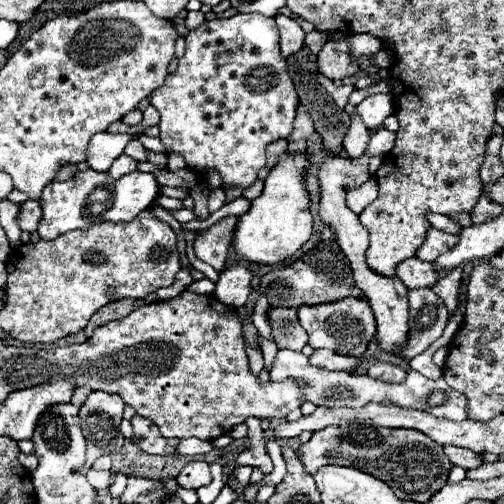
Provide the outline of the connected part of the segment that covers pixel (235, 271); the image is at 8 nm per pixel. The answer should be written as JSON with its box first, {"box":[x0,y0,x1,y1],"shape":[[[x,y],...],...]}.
{"box":[214,266,252,308],"shape":[[[232,266],[232,268],[228,268],[228,270],[224,270],[220,274],[220,280],[216,284],[214,296],[224,304],[240,308],[248,300],[250,280],[252,280],[252,272],[248,268]]]}

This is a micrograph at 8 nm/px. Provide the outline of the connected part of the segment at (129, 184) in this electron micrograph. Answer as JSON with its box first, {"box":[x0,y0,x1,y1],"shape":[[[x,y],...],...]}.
{"box":[36,170,158,240],"shape":[[[96,170],[76,172],[70,180],[52,182],[48,184],[48,188],[44,188],[44,196],[40,198],[42,218],[36,232],[40,234],[42,240],[52,240],[70,230],[88,230],[90,226],[100,222],[128,222],[136,218],[138,212],[146,210],[152,204],[156,192],[158,182],[154,174],[144,174],[136,170],[128,176],[122,176],[120,180],[112,180],[106,172],[104,174]]]}

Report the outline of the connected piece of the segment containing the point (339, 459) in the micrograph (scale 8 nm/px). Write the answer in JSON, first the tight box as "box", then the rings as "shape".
{"box":[298,424,450,502],"shape":[[[358,424],[328,426],[328,428],[314,432],[308,442],[300,444],[298,456],[304,464],[304,470],[308,470],[310,476],[318,468],[328,466],[328,464],[350,466],[350,468],[358,468],[358,470],[372,474],[378,480],[386,482],[400,500],[414,500],[414,502],[426,502],[432,494],[436,494],[446,484],[448,472],[450,472],[450,460],[448,460],[448,456],[444,456],[444,448],[440,444],[436,444],[432,438],[428,438],[426,434],[416,432],[416,430],[406,430],[406,428],[402,428],[402,430],[400,428],[372,428],[372,426],[358,426]]]}

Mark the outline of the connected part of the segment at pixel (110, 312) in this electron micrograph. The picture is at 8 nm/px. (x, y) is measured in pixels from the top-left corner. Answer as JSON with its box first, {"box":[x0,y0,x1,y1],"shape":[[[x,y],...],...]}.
{"box":[84,298,136,338],"shape":[[[132,298],[114,300],[114,302],[110,302],[110,304],[106,304],[104,308],[100,308],[100,310],[90,318],[88,326],[84,328],[84,330],[86,330],[86,336],[90,338],[92,332],[94,332],[98,326],[102,326],[104,322],[110,322],[110,320],[118,320],[118,318],[128,316],[128,314],[134,310],[134,304],[136,304],[136,300],[132,300]]]}

